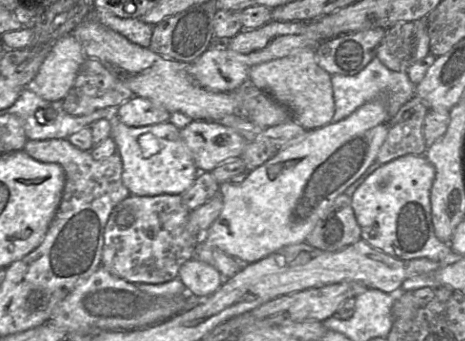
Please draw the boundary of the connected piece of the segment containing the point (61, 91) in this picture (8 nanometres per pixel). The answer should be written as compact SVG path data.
M73 35L62 36L26 88L44 100L62 101L71 89L85 58L81 44Z

